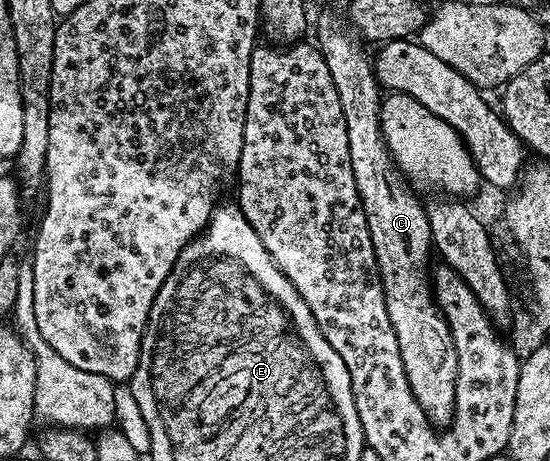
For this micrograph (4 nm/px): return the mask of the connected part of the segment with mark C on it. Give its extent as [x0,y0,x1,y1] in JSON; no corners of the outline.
[317,18,459,426]

